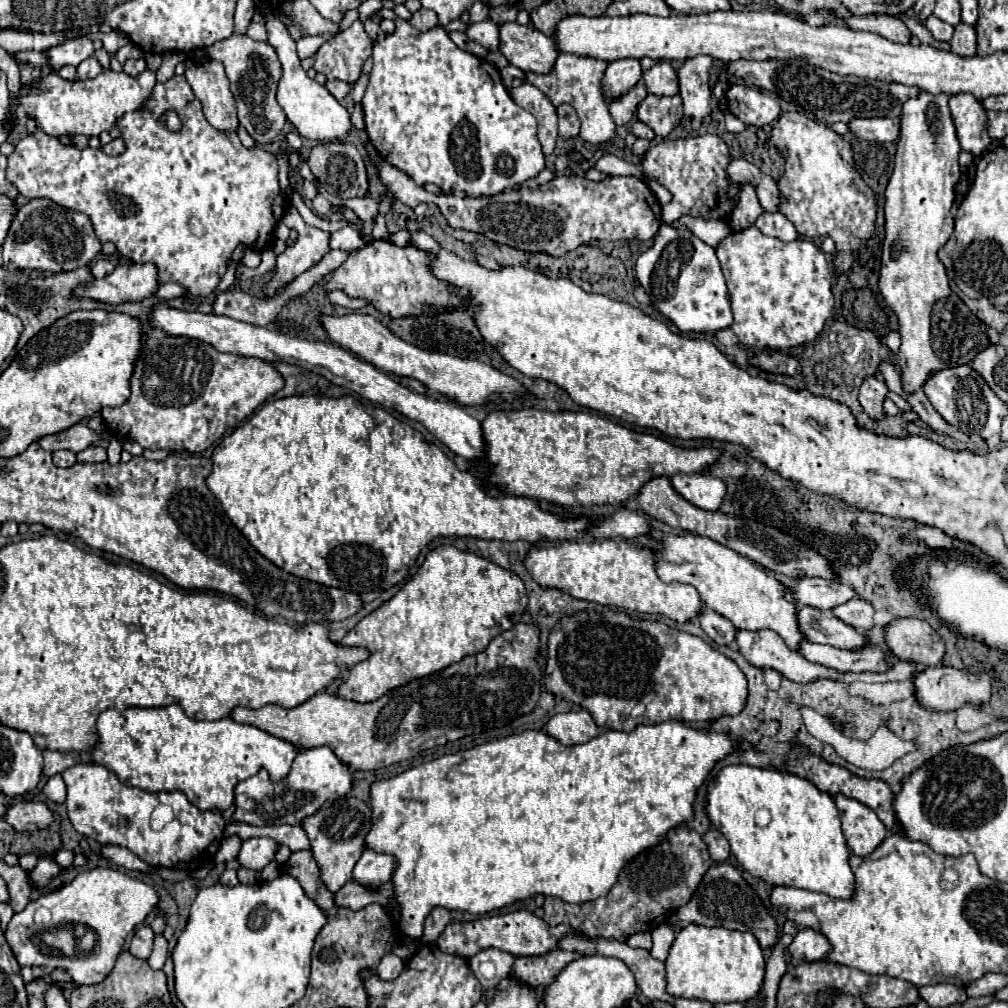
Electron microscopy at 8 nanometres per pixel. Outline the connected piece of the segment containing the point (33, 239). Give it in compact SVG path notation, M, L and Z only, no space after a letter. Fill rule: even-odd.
M30 199L18 209L16 219L8 231L8 239L2 245L4 265L36 271L72 271L86 267L100 253L100 241L94 235L92 221L86 213L72 211L56 205L50 199Z

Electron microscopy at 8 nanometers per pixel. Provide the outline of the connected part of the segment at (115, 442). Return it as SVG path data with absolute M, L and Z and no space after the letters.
M112 436L110 439L110 445L108 445L108 449L106 449L106 453L108 453L108 463L110 465L116 465L116 463L120 463L120 453L122 453L122 441L115 436Z

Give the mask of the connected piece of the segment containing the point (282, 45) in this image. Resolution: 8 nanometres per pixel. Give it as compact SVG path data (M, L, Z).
M272 17L266 23L266 31L268 31L268 43L276 49L278 57L282 61L282 69L284 69L284 75L278 83L278 103L284 109L286 117L294 123L294 127L298 129L298 133L304 139L310 139L310 141L342 141L342 139L346 139L346 135L352 127L350 113L328 93L328 89L324 85L318 85L314 79L310 79L306 75L306 71L300 67L300 59L296 55L296 41L290 37L284 23L278 17Z

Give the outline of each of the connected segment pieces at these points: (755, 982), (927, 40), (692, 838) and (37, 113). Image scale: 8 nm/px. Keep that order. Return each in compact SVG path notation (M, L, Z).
M690 923L676 931L676 939L664 961L666 991L672 997L706 999L710 1003L748 1001L758 995L764 983L764 953L754 935L724 927L704 927Z
M900 17L900 19L908 25L908 29L912 31L912 35L916 35L916 37L920 39L920 43L924 43L924 45L932 45L932 47L938 47L938 49L944 49L944 51L948 51L948 49L950 49L950 43L936 41L936 39L930 35L930 31L928 31L922 23L912 21L912 19L908 19L908 17Z
M674 827L658 845L640 851L624 865L608 895L580 905L566 903L558 897L546 897L544 921L548 925L570 925L590 937L626 941L634 933L654 931L658 925L666 923L678 907L686 905L710 865L708 847L700 833L688 827Z
M144 69L140 75L132 77L126 73L104 71L96 79L88 81L66 81L58 73L42 75L40 81L22 89L20 105L12 105L14 119L20 115L34 117L44 133L50 137L62 135L86 135L98 137L100 131L110 131L116 125L116 117L134 111L136 107L144 105L152 87L156 85L156 75L150 69Z

